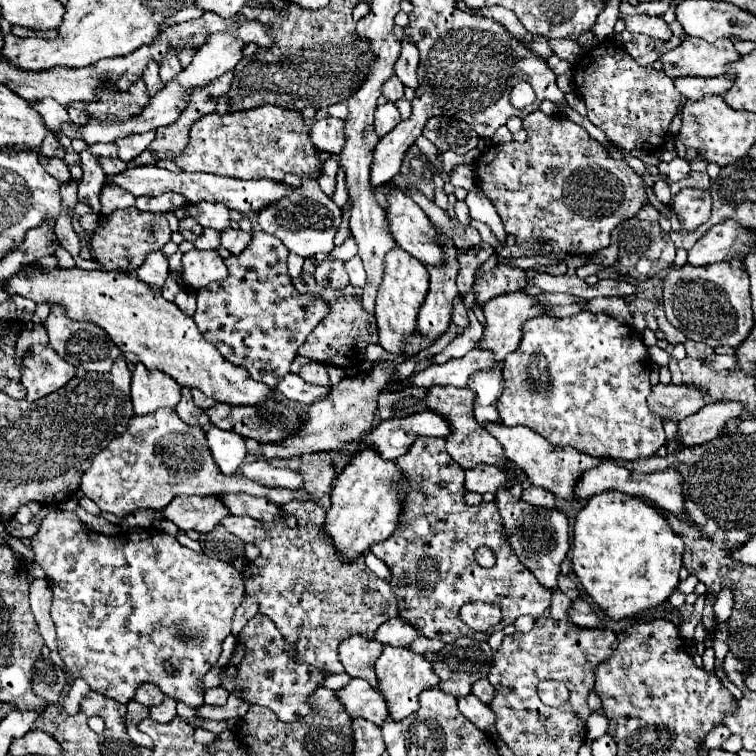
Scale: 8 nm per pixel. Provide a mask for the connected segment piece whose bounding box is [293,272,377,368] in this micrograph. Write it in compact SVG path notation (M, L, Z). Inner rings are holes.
M301 274L299 278L293 280L295 288L301 294L309 294L309 296L319 296L325 298L331 304L329 314L317 324L317 328L307 336L307 344L303 346L303 356L315 360L315 362L323 362L323 364L335 364L335 366L353 366L359 360L363 360L363 350L367 344L377 344L377 326L375 326L375 318L371 314L367 314L361 306L361 288L355 286L347 286L343 290L333 290L333 288L325 288L319 286L315 282L313 276L309 274Z

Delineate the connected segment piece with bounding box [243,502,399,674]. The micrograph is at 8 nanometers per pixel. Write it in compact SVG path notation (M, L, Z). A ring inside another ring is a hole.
M287 502L281 506L281 514L295 516L297 526L289 528L283 522L263 522L263 528L269 534L269 538L253 542L261 554L253 562L249 562L243 572L245 592L259 600L259 612L275 622L275 626L283 632L287 642L295 644L299 662L313 664L317 668L327 670L329 674L339 674L343 672L343 664L337 654L339 644L351 638L353 634L373 638L375 630L385 620L399 616L397 596L387 580L381 580L369 572L369 568L365 566L365 554L347 562L335 552L331 536L323 534L325 510L319 508L315 502Z

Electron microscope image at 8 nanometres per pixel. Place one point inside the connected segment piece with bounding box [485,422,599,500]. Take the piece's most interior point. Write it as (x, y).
(555, 469)

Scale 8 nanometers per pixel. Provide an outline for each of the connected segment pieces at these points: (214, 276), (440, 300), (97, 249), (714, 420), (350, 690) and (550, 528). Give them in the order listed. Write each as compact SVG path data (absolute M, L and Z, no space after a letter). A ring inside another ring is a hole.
M195 248L183 254L183 282L193 290L199 290L211 282L219 282L227 276L229 276L229 270L217 250Z
M439 234L439 240L447 246L447 256L451 264L449 268L427 268L431 274L431 286L417 316L417 336L425 338L431 344L437 342L451 324L451 304L457 296L455 278L459 272L453 240L443 234Z
M135 206L113 212L113 216L101 216L99 228L95 230L91 238L91 248L95 258L107 268L107 270L129 270L133 272L143 264L147 254L153 250L159 250L163 244L169 242L171 230L165 220L165 214L161 212L141 212Z
M735 402L731 404L711 404L703 406L699 412L687 416L679 422L679 430L671 442L667 442L667 450L675 452L681 446L699 446L713 440L722 433L723 426L733 416L743 414L743 408Z
M353 678L343 690L337 692L337 696L351 718L365 718L381 726L389 716L385 696L377 688L371 688L363 678Z
M507 488L503 492L495 494L495 502L499 506L499 514L503 520L503 526L509 534L511 548L515 548L515 554L527 568L535 574L539 584L551 592L555 592L557 578L559 578L559 566L569 550L569 522L567 516L559 510L555 512L543 512L543 508L531 508L531 504L523 504L523 500L517 500L511 496Z

